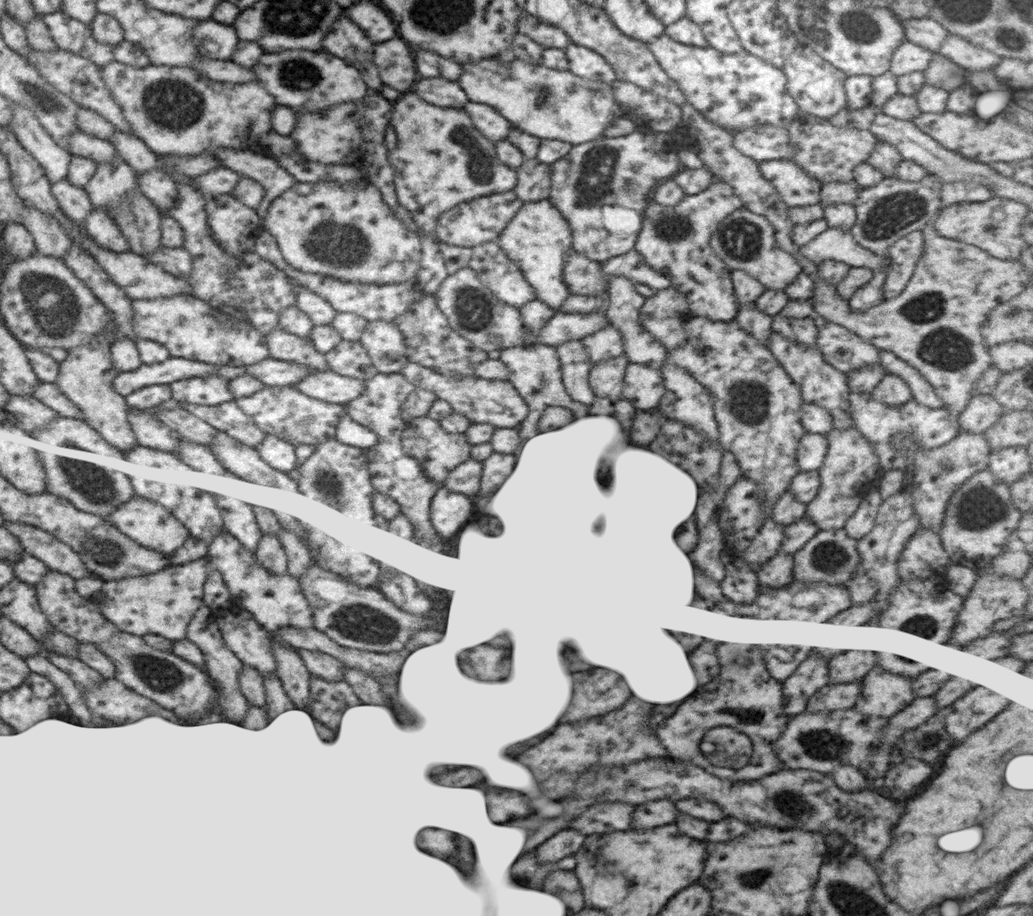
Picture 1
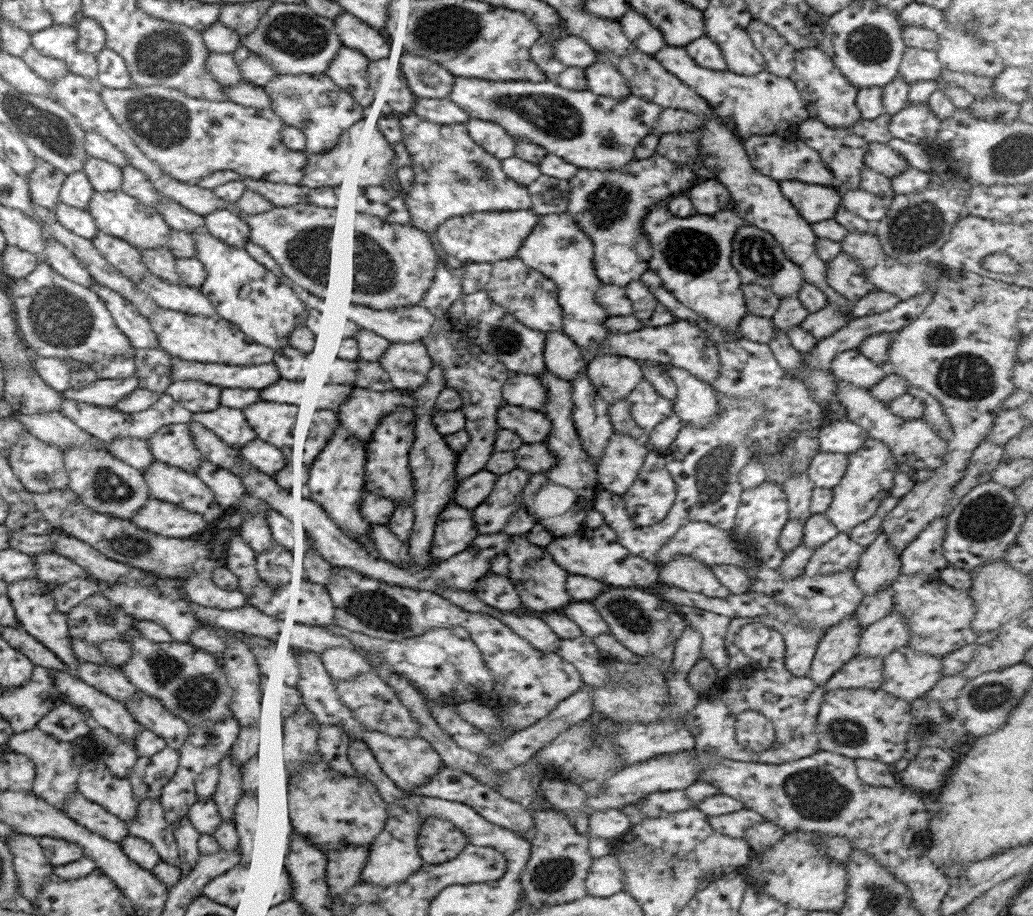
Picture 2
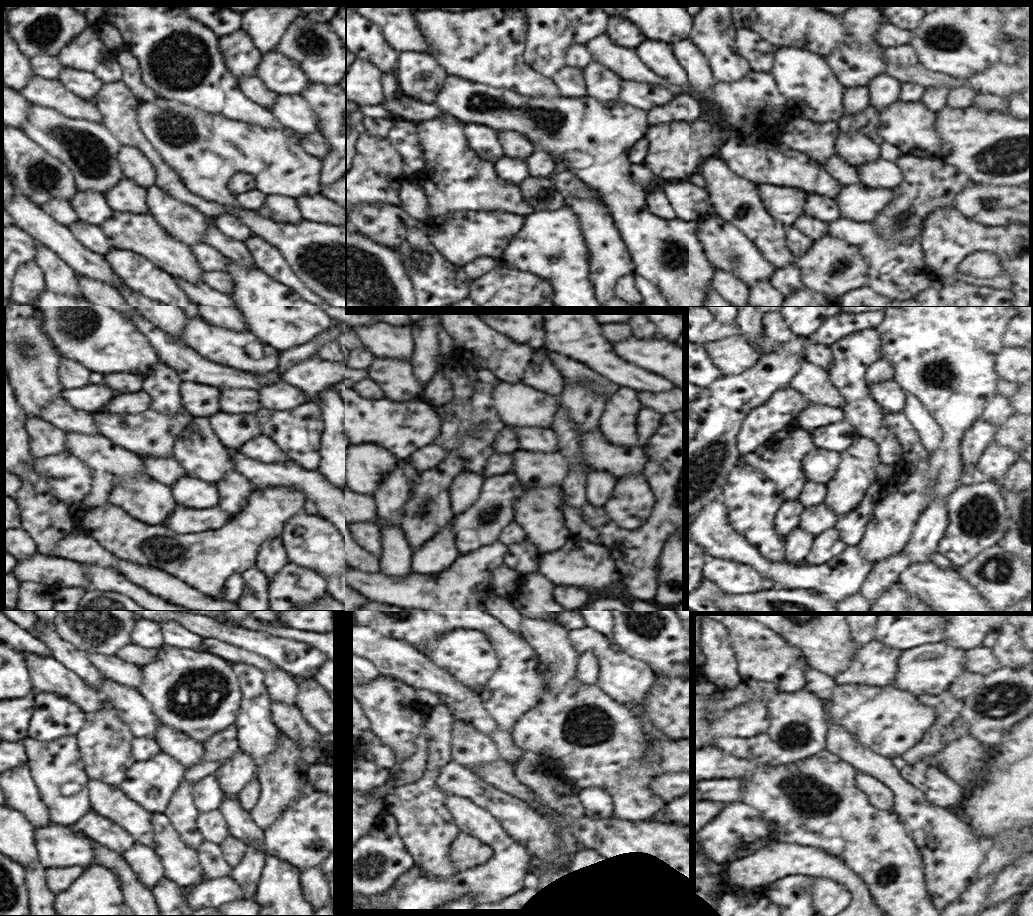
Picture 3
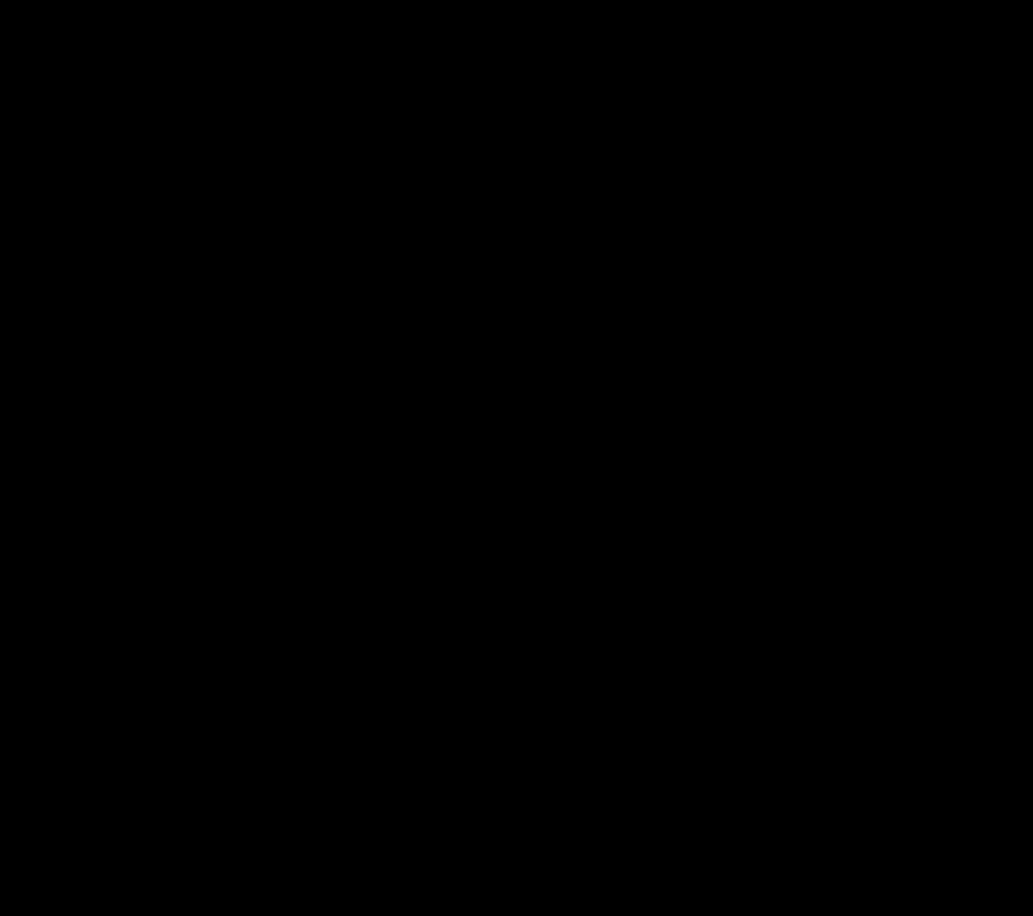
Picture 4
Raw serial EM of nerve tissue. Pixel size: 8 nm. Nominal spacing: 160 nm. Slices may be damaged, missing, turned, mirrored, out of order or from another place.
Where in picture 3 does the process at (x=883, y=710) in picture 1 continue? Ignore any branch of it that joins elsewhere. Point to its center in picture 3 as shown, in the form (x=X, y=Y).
(x=930, y=669)

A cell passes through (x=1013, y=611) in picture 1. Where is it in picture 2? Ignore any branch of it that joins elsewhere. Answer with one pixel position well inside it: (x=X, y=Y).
(x=1000, y=593)

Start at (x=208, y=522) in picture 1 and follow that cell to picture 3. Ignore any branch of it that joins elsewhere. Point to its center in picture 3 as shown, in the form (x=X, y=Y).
(x=189, y=491)

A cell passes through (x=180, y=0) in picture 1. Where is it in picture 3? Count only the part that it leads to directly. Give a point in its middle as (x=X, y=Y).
(x=223, y=23)

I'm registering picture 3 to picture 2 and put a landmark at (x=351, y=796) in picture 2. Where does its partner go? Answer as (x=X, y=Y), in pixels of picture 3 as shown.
(x=323, y=792)

